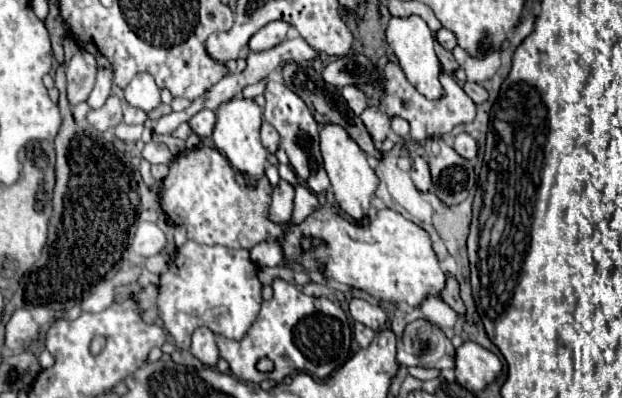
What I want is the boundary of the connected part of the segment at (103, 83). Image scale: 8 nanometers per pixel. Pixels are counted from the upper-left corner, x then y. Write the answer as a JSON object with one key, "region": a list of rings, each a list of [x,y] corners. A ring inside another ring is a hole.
{"region":[[[99,69],[99,73],[97,73],[97,85],[95,85],[93,93],[91,93],[89,99],[87,99],[87,105],[89,105],[91,109],[99,109],[99,107],[107,101],[109,93],[111,93],[111,79],[113,79],[111,71]]]}

